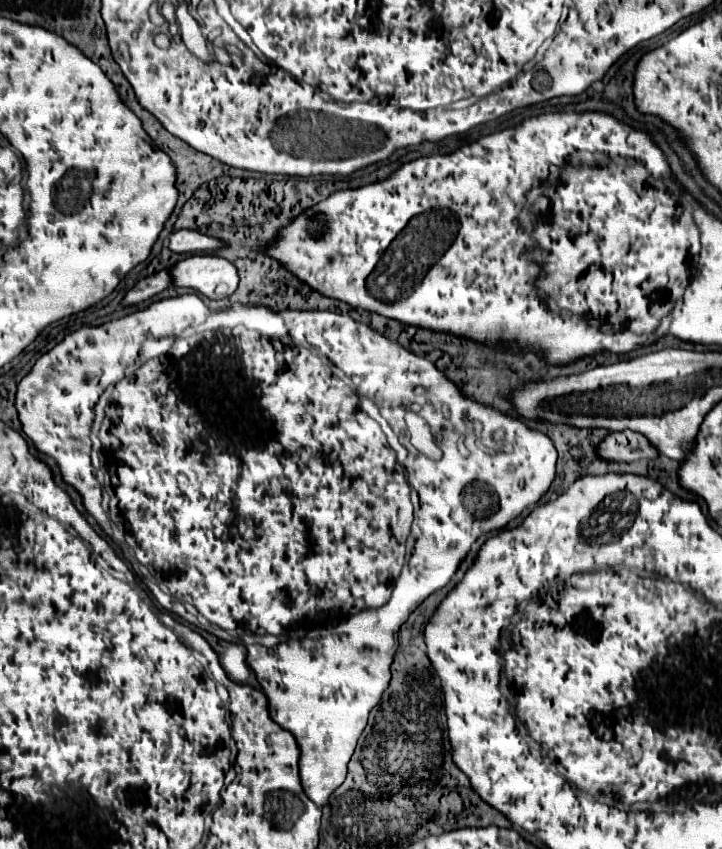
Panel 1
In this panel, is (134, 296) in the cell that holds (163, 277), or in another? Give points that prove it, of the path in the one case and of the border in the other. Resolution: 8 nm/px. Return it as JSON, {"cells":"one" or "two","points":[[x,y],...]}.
{"cells":"one","points":[[158,285]]}

